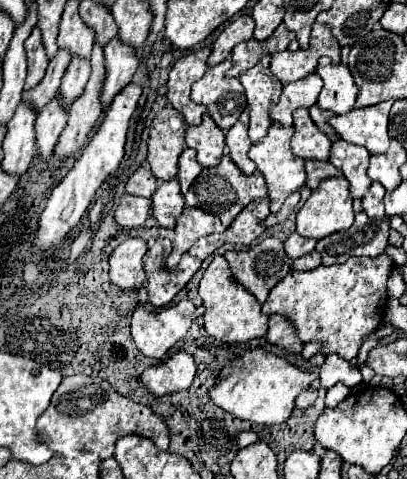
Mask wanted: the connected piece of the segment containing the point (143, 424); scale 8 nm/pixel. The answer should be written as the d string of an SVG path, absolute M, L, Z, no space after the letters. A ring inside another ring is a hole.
M73 375L65 377L53 393L51 405L37 419L37 433L45 439L45 445L55 455L67 455L71 449L97 453L101 459L113 455L115 441L125 435L149 437L159 451L167 451L169 435L157 433L151 427L151 419L159 417L149 407L143 407L123 395L119 395L105 379Z

